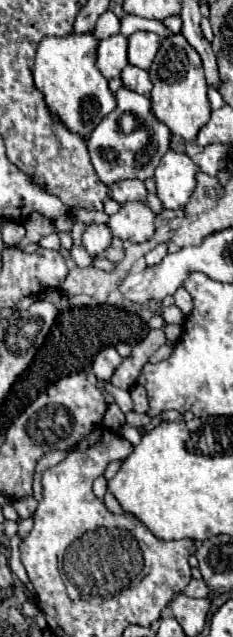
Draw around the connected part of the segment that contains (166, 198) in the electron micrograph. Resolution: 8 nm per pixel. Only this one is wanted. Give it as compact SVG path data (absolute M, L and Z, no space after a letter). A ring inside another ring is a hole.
M168 150L162 156L154 178L156 178L158 198L162 200L164 208L174 210L188 204L196 188L196 172L198 166L192 162L188 154Z

